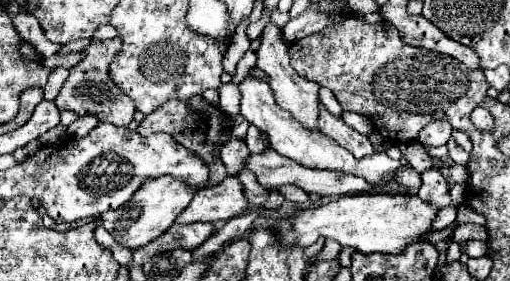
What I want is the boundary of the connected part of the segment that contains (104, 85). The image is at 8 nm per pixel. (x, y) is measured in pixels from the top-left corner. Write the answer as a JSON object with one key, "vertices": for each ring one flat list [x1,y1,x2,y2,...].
{"vertices":[[118,37,114,39,92,39,92,43,82,51,82,61,74,67,70,67,70,75,64,81,58,97,54,103,60,111,68,109,78,115,94,115,102,123,114,123,114,125,128,125,134,119,136,103,130,99,110,77,110,61,120,53,122,41]]}

